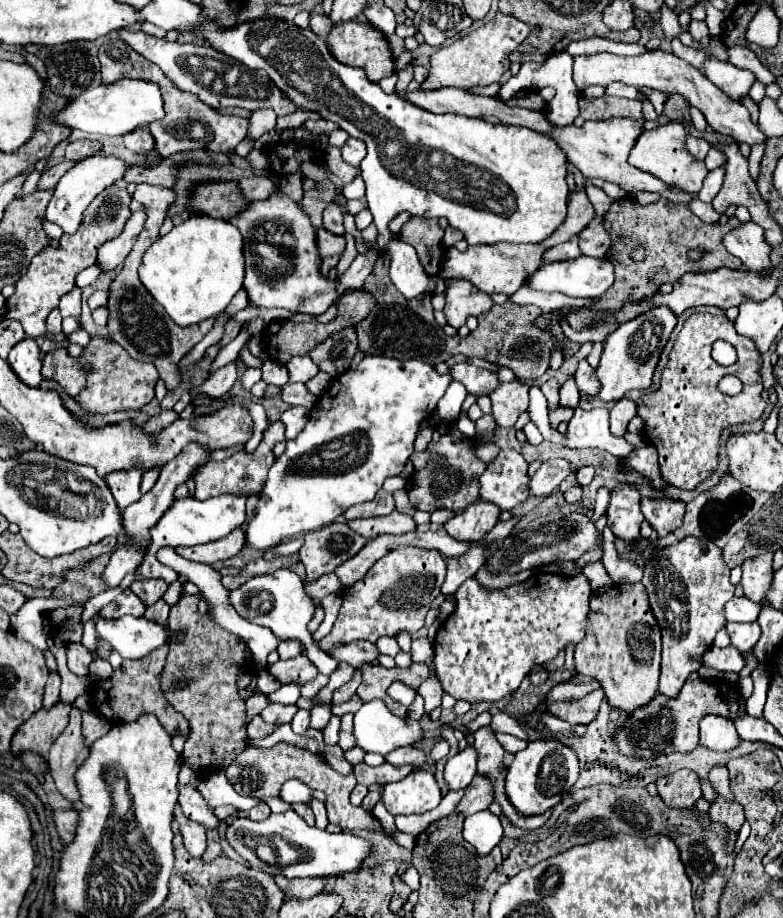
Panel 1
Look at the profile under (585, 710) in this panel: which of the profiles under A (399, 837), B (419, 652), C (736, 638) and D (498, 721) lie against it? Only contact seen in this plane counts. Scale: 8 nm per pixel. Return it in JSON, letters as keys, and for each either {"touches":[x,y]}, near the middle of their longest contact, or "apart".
{"A":"apart","B":"apart","C":"apart","D":"apart"}

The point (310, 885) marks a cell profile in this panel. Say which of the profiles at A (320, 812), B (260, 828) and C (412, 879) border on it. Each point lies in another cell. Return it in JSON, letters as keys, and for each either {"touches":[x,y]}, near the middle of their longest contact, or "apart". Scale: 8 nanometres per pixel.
{"A":"apart","B":{"touches":[304,877]},"C":"apart"}

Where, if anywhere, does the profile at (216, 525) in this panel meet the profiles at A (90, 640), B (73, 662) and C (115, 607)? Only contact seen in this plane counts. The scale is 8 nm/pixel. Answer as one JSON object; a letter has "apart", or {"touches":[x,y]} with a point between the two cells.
{"A":{"touches":[83,629]},"B":{"touches":[72,642]},"C":{"touches":[112,600]}}

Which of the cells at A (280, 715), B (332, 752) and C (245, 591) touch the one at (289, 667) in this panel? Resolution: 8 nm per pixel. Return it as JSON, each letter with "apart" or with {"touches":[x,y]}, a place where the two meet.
{"A":"apart","B":"apart","C":{"touches":[314,665]}}

